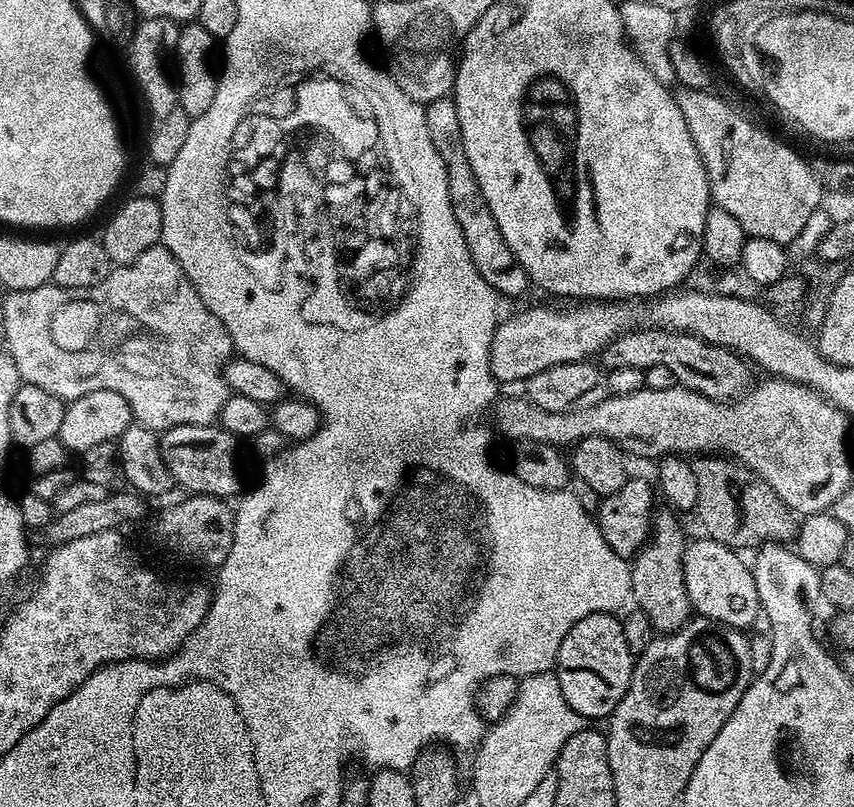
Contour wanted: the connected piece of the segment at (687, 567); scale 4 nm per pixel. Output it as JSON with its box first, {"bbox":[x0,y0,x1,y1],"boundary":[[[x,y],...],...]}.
{"bbox":[684,538,761,630],"boundary":[[[699,538],[684,550],[684,577],[686,594],[693,609],[708,620],[728,624],[731,628],[748,630],[761,615],[758,586],[754,586],[751,567],[735,548],[727,548],[707,538]]]}

